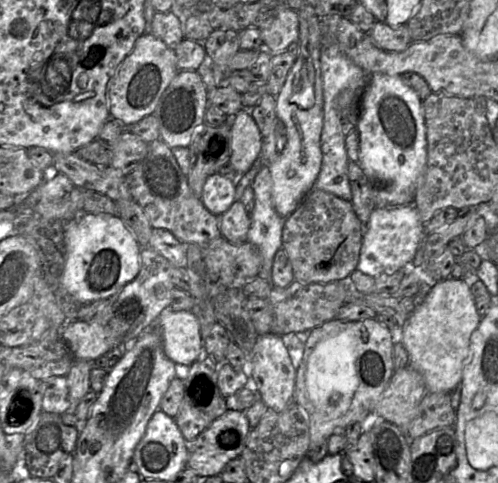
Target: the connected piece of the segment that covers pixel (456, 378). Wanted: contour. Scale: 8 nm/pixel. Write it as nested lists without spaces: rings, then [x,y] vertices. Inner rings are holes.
[[[448,277],[438,281],[429,291],[423,303],[413,310],[401,328],[400,342],[409,356],[409,365],[424,379],[429,392],[451,393],[462,380],[463,367],[469,354],[470,338],[482,316],[478,313],[470,286],[462,279]]]

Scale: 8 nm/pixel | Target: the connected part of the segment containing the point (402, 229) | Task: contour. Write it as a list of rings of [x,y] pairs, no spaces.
[[[414,204],[396,208],[375,207],[364,227],[361,251],[378,262],[387,273],[406,270],[410,267],[421,241],[427,236],[424,227]]]

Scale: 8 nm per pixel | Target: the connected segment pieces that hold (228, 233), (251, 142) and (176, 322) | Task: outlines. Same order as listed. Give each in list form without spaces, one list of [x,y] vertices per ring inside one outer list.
[[[236,200],[224,213],[219,215],[221,236],[231,243],[243,243],[250,229],[250,214],[240,200]]]
[[[242,109],[231,118],[231,153],[229,162],[238,175],[245,174],[261,151],[261,132],[250,114]]]
[[[165,308],[157,318],[166,356],[185,369],[196,362],[203,352],[200,324],[192,311]]]

